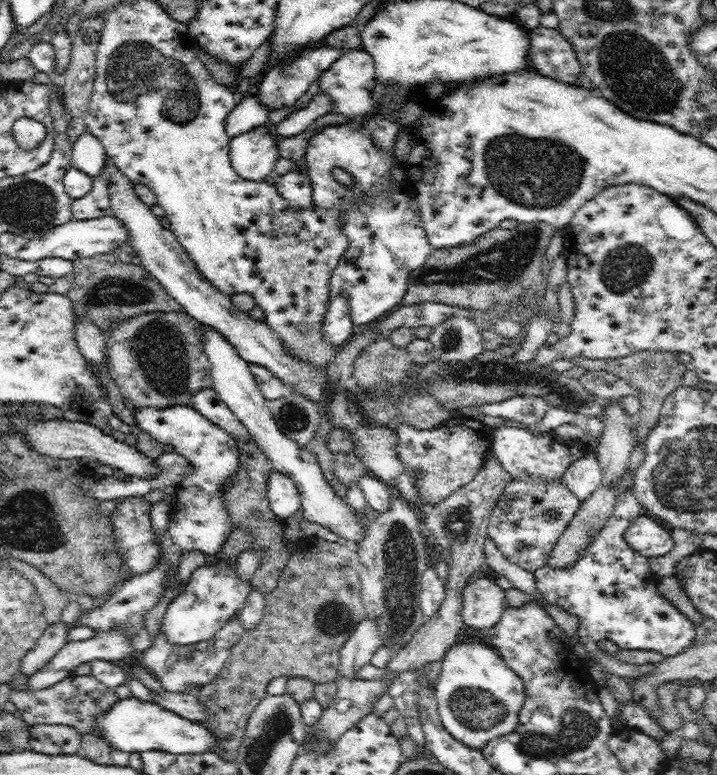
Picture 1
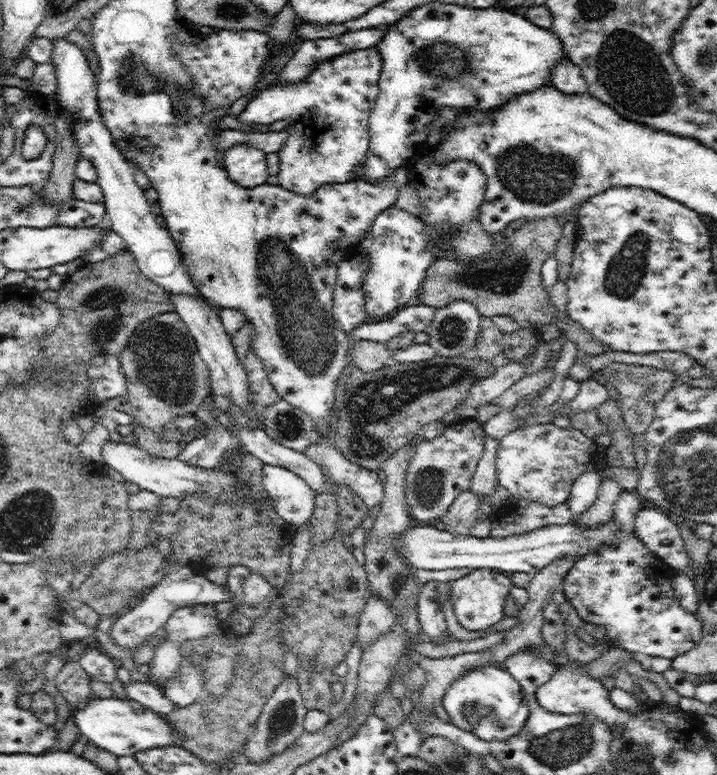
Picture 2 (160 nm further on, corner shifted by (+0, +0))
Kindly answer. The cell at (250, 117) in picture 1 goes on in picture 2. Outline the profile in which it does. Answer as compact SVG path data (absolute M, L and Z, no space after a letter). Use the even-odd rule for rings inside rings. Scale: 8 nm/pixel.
M376 47L364 48L322 60L305 77L294 84L276 83L262 89L249 100L238 120L244 124L271 125L276 120L288 120L289 135L285 145L277 152L280 164L277 174L281 188L310 196L326 183L343 183L352 178L352 170L365 160L369 149L369 114L379 94L379 76L383 57Z

